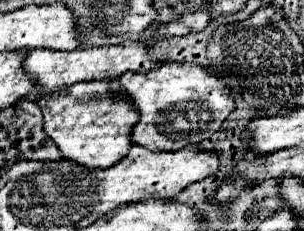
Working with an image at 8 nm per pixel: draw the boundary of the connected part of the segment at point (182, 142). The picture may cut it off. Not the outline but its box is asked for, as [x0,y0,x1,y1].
[110,62,234,150]

